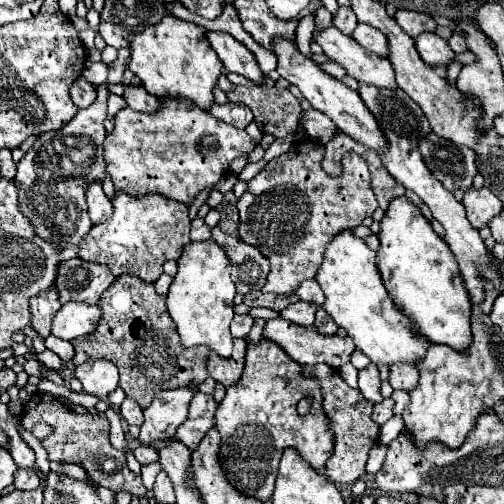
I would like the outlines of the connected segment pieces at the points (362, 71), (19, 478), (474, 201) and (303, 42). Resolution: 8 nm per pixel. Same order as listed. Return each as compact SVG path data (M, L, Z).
M337 27L321 31L315 41L323 47L329 59L343 65L347 75L355 77L359 83L375 85L377 89L399 89L395 81L395 69L389 59L363 49L353 37L343 35Z
M17 469L15 471L15 489L19 491L33 491L39 487L39 477L35 469Z
M471 187L463 197L463 205L467 209L467 219L475 229L487 227L489 221L497 217L503 209L501 199L493 195L487 187L481 187L481 189Z
M315 13L305 16L299 20L296 37L297 45L300 52L306 57L312 59L312 52L310 52L310 44L313 40L313 31L314 31L314 17Z

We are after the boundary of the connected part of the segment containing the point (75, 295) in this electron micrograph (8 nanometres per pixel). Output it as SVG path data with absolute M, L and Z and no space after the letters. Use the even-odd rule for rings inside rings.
M79 257L71 261L61 261L57 267L55 287L61 303L79 301L95 305L99 295L115 281L115 275L99 263L89 263Z

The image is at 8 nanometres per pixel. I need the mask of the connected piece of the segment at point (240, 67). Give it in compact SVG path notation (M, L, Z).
M207 31L205 39L215 49L215 53L219 55L219 59L223 61L227 71L249 77L251 81L261 85L263 73L261 73L261 69L259 69L259 65L255 61L255 55L243 43L239 43L229 33L221 33L221 31L213 31L213 33Z

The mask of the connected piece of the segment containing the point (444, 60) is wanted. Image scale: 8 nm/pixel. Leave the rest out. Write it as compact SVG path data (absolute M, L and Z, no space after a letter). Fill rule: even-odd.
M423 33L415 39L415 47L421 55L421 59L429 67L449 67L451 63L457 63L457 55L447 45L445 39L441 39L435 33Z

